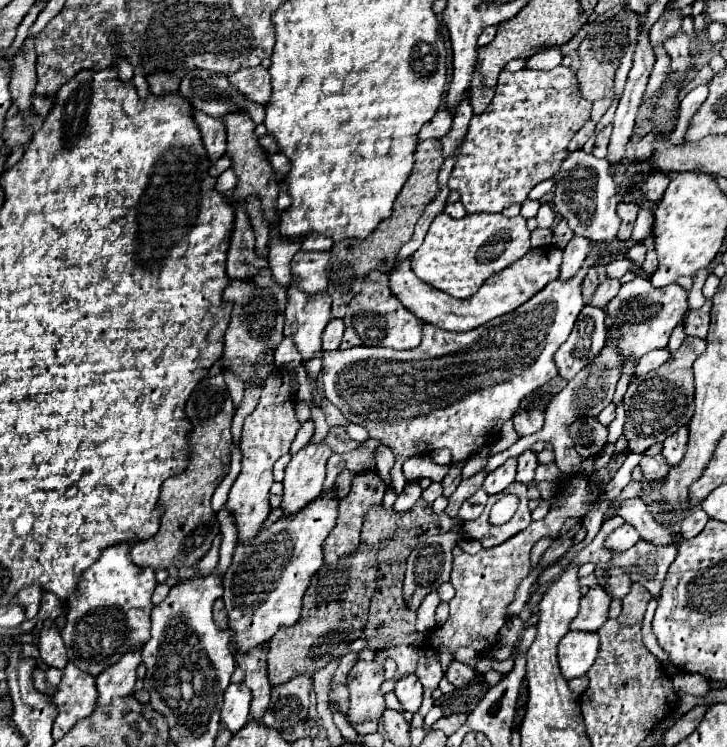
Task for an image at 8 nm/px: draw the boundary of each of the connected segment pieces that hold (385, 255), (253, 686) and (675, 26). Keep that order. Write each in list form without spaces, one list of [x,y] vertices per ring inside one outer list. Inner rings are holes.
[[[433,138],[419,142],[417,152],[415,152],[415,170],[411,172],[407,184],[403,186],[401,194],[395,200],[393,216],[383,220],[383,224],[379,224],[379,228],[375,228],[375,232],[363,242],[361,240],[343,240],[343,242],[333,244],[331,260],[327,264],[327,278],[329,278],[327,294],[333,300],[333,306],[331,306],[331,316],[333,318],[343,318],[345,316],[347,304],[361,290],[363,278],[371,270],[379,270],[379,272],[391,272],[393,270],[399,248],[405,242],[409,242],[409,238],[413,236],[415,222],[421,218],[425,206],[439,194],[437,174],[439,174],[441,164],[443,164],[443,146],[441,146],[441,142],[433,140]]]
[[[253,648],[247,656],[235,656],[235,660],[245,670],[245,686],[251,690],[251,720],[261,722],[271,694],[267,680],[267,648]]]
[[[673,10],[673,12],[669,12],[669,14],[663,14],[657,22],[655,22],[655,26],[651,28],[651,32],[649,32],[649,42],[651,42],[651,50],[653,52],[657,52],[657,48],[661,48],[661,46],[665,46],[665,42],[667,40],[671,40],[675,34],[677,34],[677,30],[679,30],[679,26],[681,26],[681,14],[679,14],[679,10]]]

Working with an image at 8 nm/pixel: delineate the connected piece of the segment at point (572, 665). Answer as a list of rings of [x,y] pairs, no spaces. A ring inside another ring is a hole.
[[[577,630],[567,632],[559,640],[557,648],[561,676],[565,680],[583,676],[597,656],[597,646],[599,644],[595,632],[577,632]]]

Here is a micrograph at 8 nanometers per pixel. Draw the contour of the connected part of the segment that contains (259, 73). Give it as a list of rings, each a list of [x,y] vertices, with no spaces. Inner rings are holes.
[[[263,66],[255,68],[241,68],[239,72],[229,76],[233,86],[239,88],[245,96],[255,100],[257,104],[263,104],[271,96],[271,84],[269,84],[269,72]]]

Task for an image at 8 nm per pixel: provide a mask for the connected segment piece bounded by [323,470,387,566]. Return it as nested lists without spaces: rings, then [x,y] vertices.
[[[367,470],[367,472],[359,472],[355,474],[353,482],[351,482],[351,492],[339,500],[339,518],[337,518],[337,524],[335,528],[331,530],[331,534],[325,538],[325,544],[323,544],[323,560],[325,560],[325,566],[333,566],[349,556],[353,556],[359,548],[359,534],[361,534],[361,528],[363,528],[363,522],[365,522],[365,516],[369,512],[369,508],[373,506],[379,506],[383,496],[385,496],[385,490],[387,490],[387,484],[385,480],[373,472],[373,470]]]

